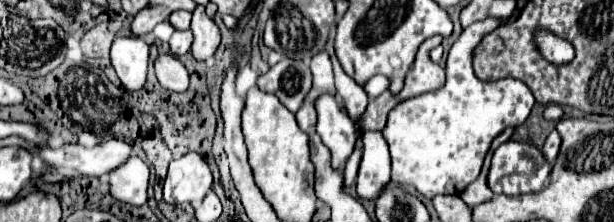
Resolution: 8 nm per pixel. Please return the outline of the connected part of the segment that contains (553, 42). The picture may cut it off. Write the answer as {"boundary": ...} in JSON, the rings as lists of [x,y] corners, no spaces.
{"boundary":[[[537,30],[534,34],[534,40],[539,51],[543,53],[543,57],[555,65],[567,64],[575,56],[573,45],[550,31]]]}

